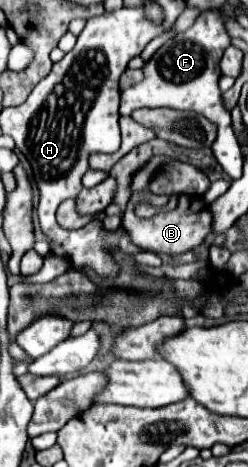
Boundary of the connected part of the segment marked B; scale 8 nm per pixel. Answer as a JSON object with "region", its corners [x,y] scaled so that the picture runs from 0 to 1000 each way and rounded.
{"region":[[[593,403],[544,411],[520,424],[512,445],[504,445],[504,458],[496,458],[496,488],[512,493],[528,518],[560,535],[593,535],[593,540],[625,540],[625,544],[714,548],[714,544],[786,535],[859,497],[859,458],[843,450],[843,437],[819,428],[819,420],[722,415],[722,441],[698,454],[641,454],[641,463],[617,463],[617,467],[593,467],[593,471],[544,463],[544,441],[560,441],[569,433],[593,433],[609,441],[657,441],[673,428],[681,428],[681,420],[609,415]]]}

